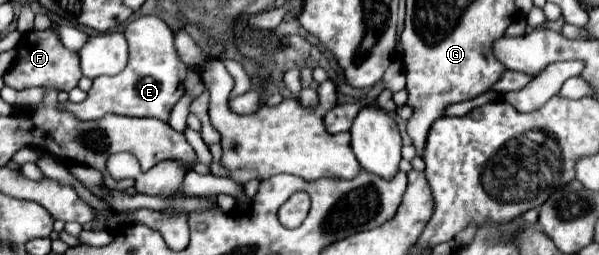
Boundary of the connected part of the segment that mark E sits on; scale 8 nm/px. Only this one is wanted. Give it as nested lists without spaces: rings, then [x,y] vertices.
[[[140,17],[126,23],[124,37],[128,39],[130,57],[128,65],[122,73],[114,77],[96,77],[88,99],[84,103],[62,103],[70,113],[78,119],[100,119],[108,113],[114,115],[128,115],[128,117],[154,117],[160,121],[168,121],[172,107],[184,95],[182,79],[186,75],[186,65],[178,59],[174,49],[174,35],[168,25],[158,17]]]

